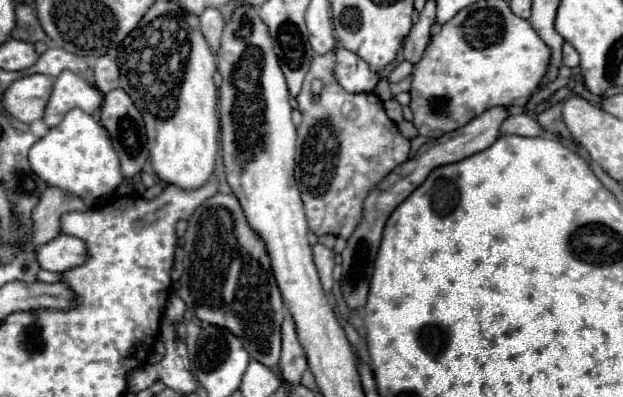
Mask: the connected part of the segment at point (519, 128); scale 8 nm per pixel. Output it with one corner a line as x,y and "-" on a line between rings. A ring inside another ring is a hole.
517,114
517,116
509,116
503,126
501,126
501,134
517,134
517,136
543,136
543,128
537,122
535,116
531,114

